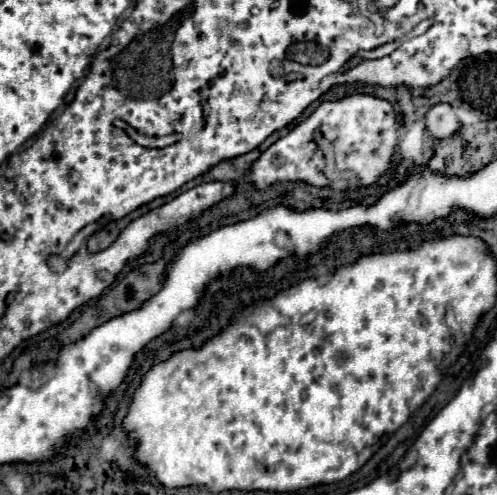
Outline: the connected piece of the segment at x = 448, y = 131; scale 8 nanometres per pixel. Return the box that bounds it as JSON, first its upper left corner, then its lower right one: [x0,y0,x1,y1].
[426,104,460,140]

